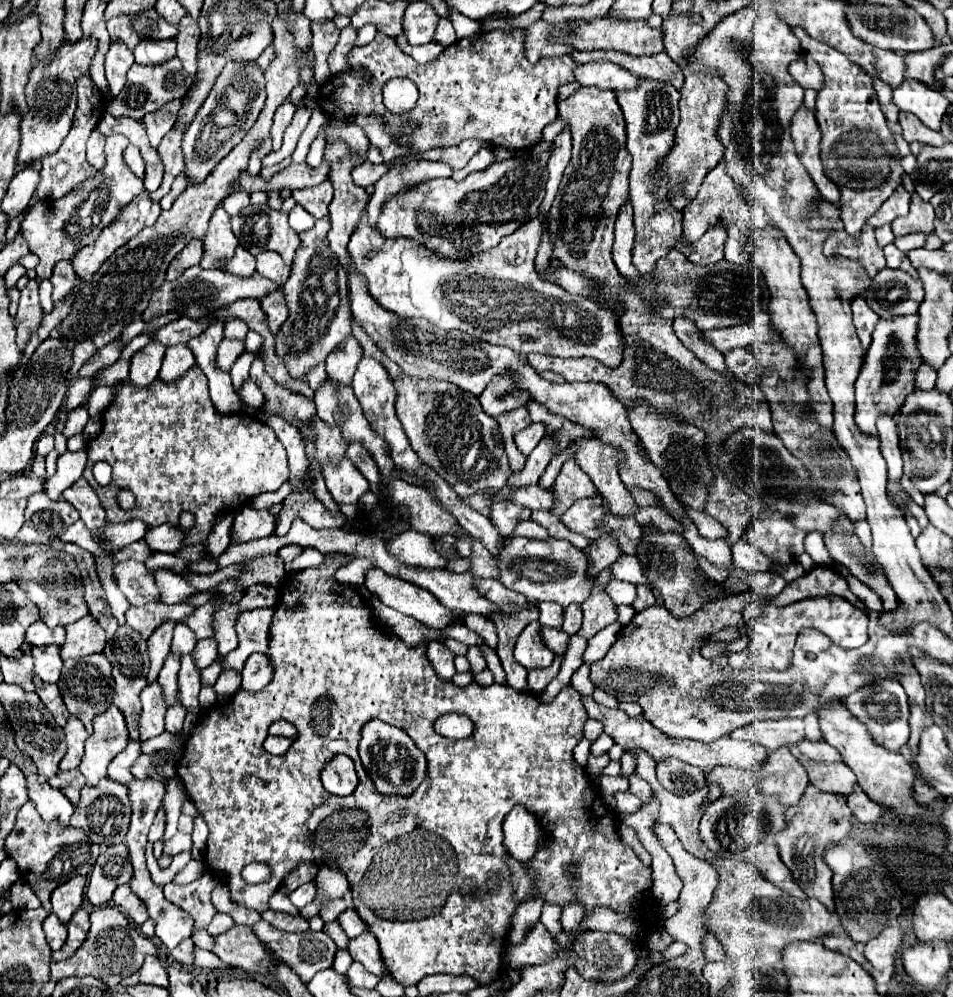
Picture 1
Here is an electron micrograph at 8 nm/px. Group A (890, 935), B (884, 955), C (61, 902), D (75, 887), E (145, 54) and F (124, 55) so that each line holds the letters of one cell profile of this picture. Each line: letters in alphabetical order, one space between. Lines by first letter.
A B
C D
E
F

